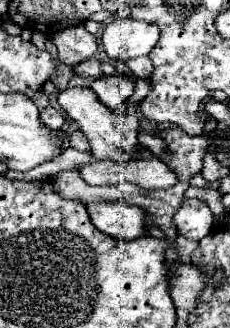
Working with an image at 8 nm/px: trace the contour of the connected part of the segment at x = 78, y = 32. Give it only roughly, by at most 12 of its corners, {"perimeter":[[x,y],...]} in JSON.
{"perimeter":[[83,24],[57,32],[57,58],[69,66],[93,58],[97,38]]}

